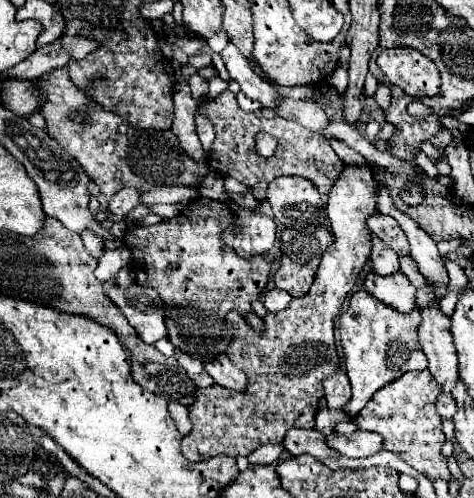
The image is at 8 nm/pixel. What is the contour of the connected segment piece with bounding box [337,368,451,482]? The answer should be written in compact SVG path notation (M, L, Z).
M425 368L421 372L407 372L387 386L379 388L371 402L355 416L349 418L343 410L337 410L339 422L355 422L361 430L379 432L383 436L383 448L403 458L409 466L413 466L423 476L435 480L451 478L447 462L441 456L441 446L445 442L441 418L435 410L435 402L439 396L439 384L431 378L431 372Z

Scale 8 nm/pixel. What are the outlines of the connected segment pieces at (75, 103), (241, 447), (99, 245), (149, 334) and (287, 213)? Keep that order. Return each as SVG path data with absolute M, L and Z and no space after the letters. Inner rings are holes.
M67 66L39 76L37 92L43 96L41 114L47 122L47 132L83 166L83 170L107 198L113 198L115 192L127 186L133 186L139 192L147 192L163 184L197 186L197 178L209 174L205 162L193 162L183 152L171 130L141 132L131 128L113 112L103 110L99 102L95 102L71 82ZM79 112L85 116L85 122L73 120L73 116Z
M347 164L345 170L343 170L343 178L339 178L339 182L335 184L335 190L331 190L331 194L329 194L329 206L327 206L327 214L329 214L331 228L333 228L333 234L335 234L335 242L333 242L333 244L327 248L327 252L323 254L321 264L319 264L319 270L317 270L317 274L315 274L315 280L313 280L313 284L311 284L311 288L309 288L309 292L307 292L303 298L293 298L291 304L289 304L285 310L281 310L281 312L267 312L267 314L263 316L263 322L265 322L265 328L263 328L263 332L261 332L263 336L261 336L249 322L245 322L245 318L243 318L239 312L231 310L231 312L225 316L227 322L235 328L235 336L233 336L231 344L227 346L227 354L229 354L231 362L233 362L239 370L243 370L243 372L247 374L247 388L241 390L241 392L237 392L237 390L227 390L227 388L223 388L223 386L219 386L219 384L213 384L213 386L209 386L209 388L197 388L197 390L193 392L193 404L189 406L189 420L191 420L191 424L193 424L193 430L183 438L183 444L181 444L183 456L185 456L187 460L193 460L193 462L197 462L197 460L207 460L207 458L211 458L211 456L215 456L215 454L219 454L219 456L233 456L233 458L237 458L237 456L247 456L247 454L249 454L251 450L255 450L259 444L281 444L283 438L285 438L285 434L287 434L287 430L291 430L291 428L313 428L317 404L319 404L319 398L323 396L323 382L325 382L325 378L327 378L329 374L335 374L335 372L341 370L341 364L339 364L341 358L337 356L335 336L333 336L333 318L341 314L343 302L345 302L347 294L351 292L351 288L353 288L355 282L357 282L357 274L363 270L365 262L369 260L369 252L371 252L371 232L369 232L369 228L365 226L365 220L367 220L367 216L369 216L371 210L377 212L377 210L375 210L375 178L373 178L373 172L371 172L369 168L361 168L361 166Z
M83 230L81 238L83 238L83 244L85 244L85 250L87 250L93 258L99 260L99 258L103 256L103 252L105 252L105 240L99 238L99 234L95 234L93 230Z
M133 284L127 290L119 290L117 286L111 286L107 296L121 308L127 322L147 344L155 344L167 336L167 306L153 288Z
M279 176L267 188L267 200L273 206L273 214L279 226L299 228L299 226L319 226L325 222L325 202L311 182L297 176Z

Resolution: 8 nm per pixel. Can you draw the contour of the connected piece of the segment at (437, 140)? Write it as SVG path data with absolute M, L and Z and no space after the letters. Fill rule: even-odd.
M443 126L430 142L440 150L444 151L445 147L448 146L453 139L454 137L451 131Z

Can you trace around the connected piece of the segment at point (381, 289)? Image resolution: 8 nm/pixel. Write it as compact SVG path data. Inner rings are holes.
M369 270L363 284L367 292L371 292L381 302L387 302L387 306L395 306L399 312L411 312L415 308L415 286L401 270L389 276L379 276Z

